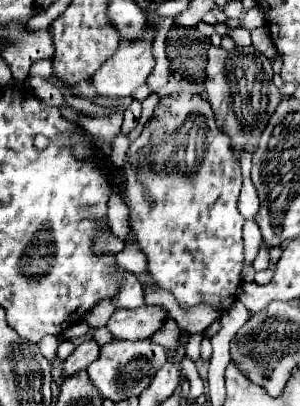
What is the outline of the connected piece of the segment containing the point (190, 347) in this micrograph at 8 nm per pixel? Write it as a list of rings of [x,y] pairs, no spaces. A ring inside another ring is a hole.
[[[190,333],[189,335],[189,339],[186,345],[186,354],[194,363],[196,363],[200,358],[200,345],[202,339],[202,333]]]

